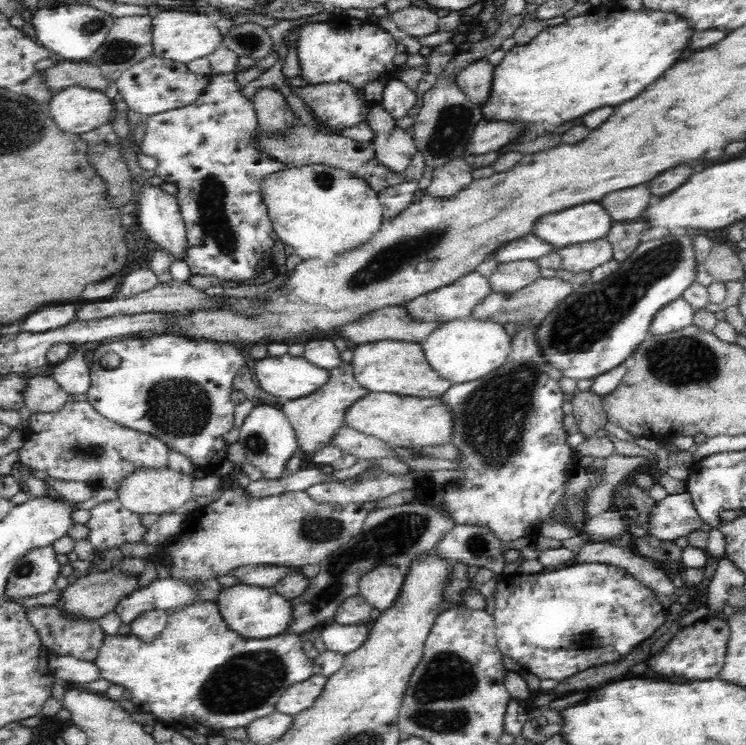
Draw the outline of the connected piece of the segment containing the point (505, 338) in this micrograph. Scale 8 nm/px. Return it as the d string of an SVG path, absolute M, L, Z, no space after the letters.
M466 318L448 320L438 324L421 343L429 365L438 374L452 383L465 383L486 377L500 368L511 351L512 337L506 332L504 324L493 320Z

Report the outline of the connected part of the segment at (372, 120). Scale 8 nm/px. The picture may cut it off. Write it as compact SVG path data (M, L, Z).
M378 105L371 106L366 122L374 133L370 142L377 159L390 170L405 170L417 152L411 129L398 126L394 117Z

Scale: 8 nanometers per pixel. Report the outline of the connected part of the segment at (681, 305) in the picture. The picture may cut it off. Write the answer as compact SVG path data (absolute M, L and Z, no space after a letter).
M677 298L658 312L650 325L650 335L665 335L692 325L692 306Z

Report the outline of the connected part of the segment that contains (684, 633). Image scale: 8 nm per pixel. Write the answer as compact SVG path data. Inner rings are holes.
M721 614L700 619L691 626L679 630L658 656L650 658L650 668L656 674L662 674L664 678L671 676L681 680L716 678L726 660L730 635L730 624Z

